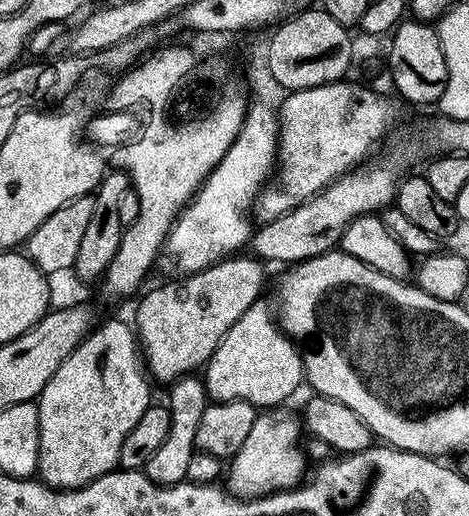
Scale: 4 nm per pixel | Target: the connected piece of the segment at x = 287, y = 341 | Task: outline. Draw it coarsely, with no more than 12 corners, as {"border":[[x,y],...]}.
{"border":[[250,306],[205,367],[208,399],[275,408],[300,347]]}

